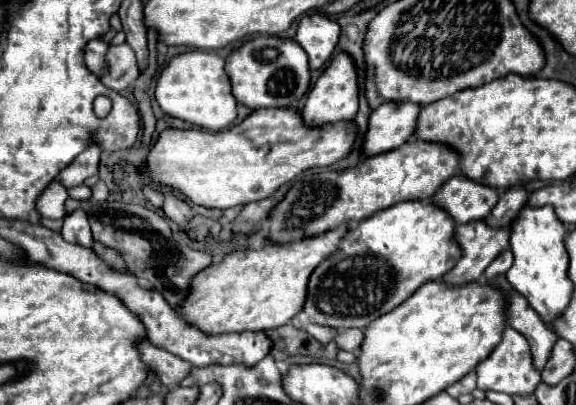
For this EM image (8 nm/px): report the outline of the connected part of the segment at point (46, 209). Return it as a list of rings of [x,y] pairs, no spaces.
[[[56,180],[42,192],[42,196],[36,200],[36,210],[44,218],[62,218],[64,216],[64,200],[68,198],[66,188],[62,188]]]

